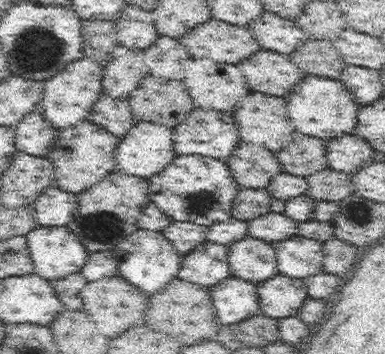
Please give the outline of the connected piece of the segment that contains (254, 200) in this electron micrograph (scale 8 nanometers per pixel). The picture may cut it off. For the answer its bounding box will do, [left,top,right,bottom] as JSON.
[233,188,272,221]

